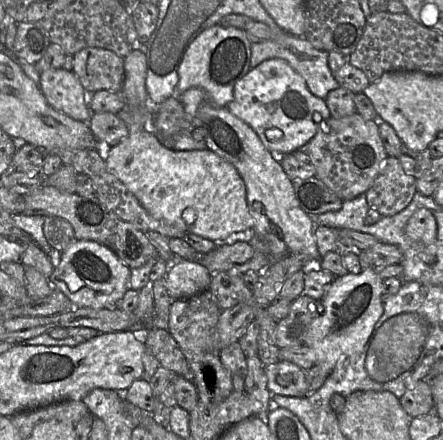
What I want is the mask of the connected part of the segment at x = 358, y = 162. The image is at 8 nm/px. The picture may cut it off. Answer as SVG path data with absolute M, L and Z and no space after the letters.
M357 112L342 118L330 116L329 119L323 119L318 123L318 129L314 137L298 150L306 153L311 158L316 169L315 176L343 201L354 199L366 193L377 176L383 161L388 156L380 137L378 125L374 120L367 120Z

